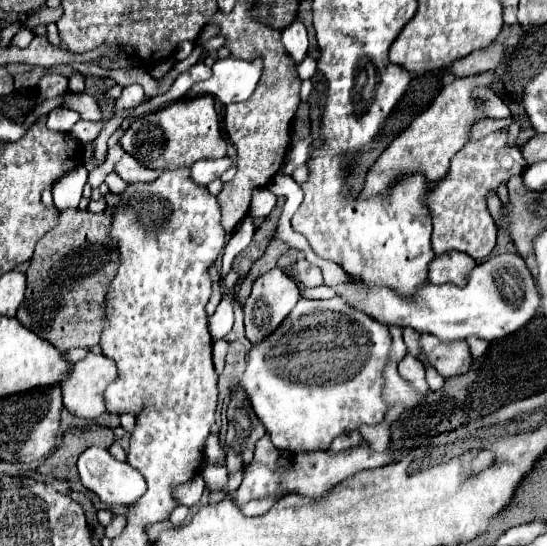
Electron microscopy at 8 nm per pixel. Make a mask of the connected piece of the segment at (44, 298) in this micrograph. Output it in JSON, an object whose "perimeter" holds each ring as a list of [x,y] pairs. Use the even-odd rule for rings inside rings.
{"perimeter":[[[64,210],[58,224],[38,240],[26,270],[26,298],[16,318],[60,352],[94,346],[104,320],[104,296],[118,268],[118,250],[108,236],[110,218],[88,210]]]}

